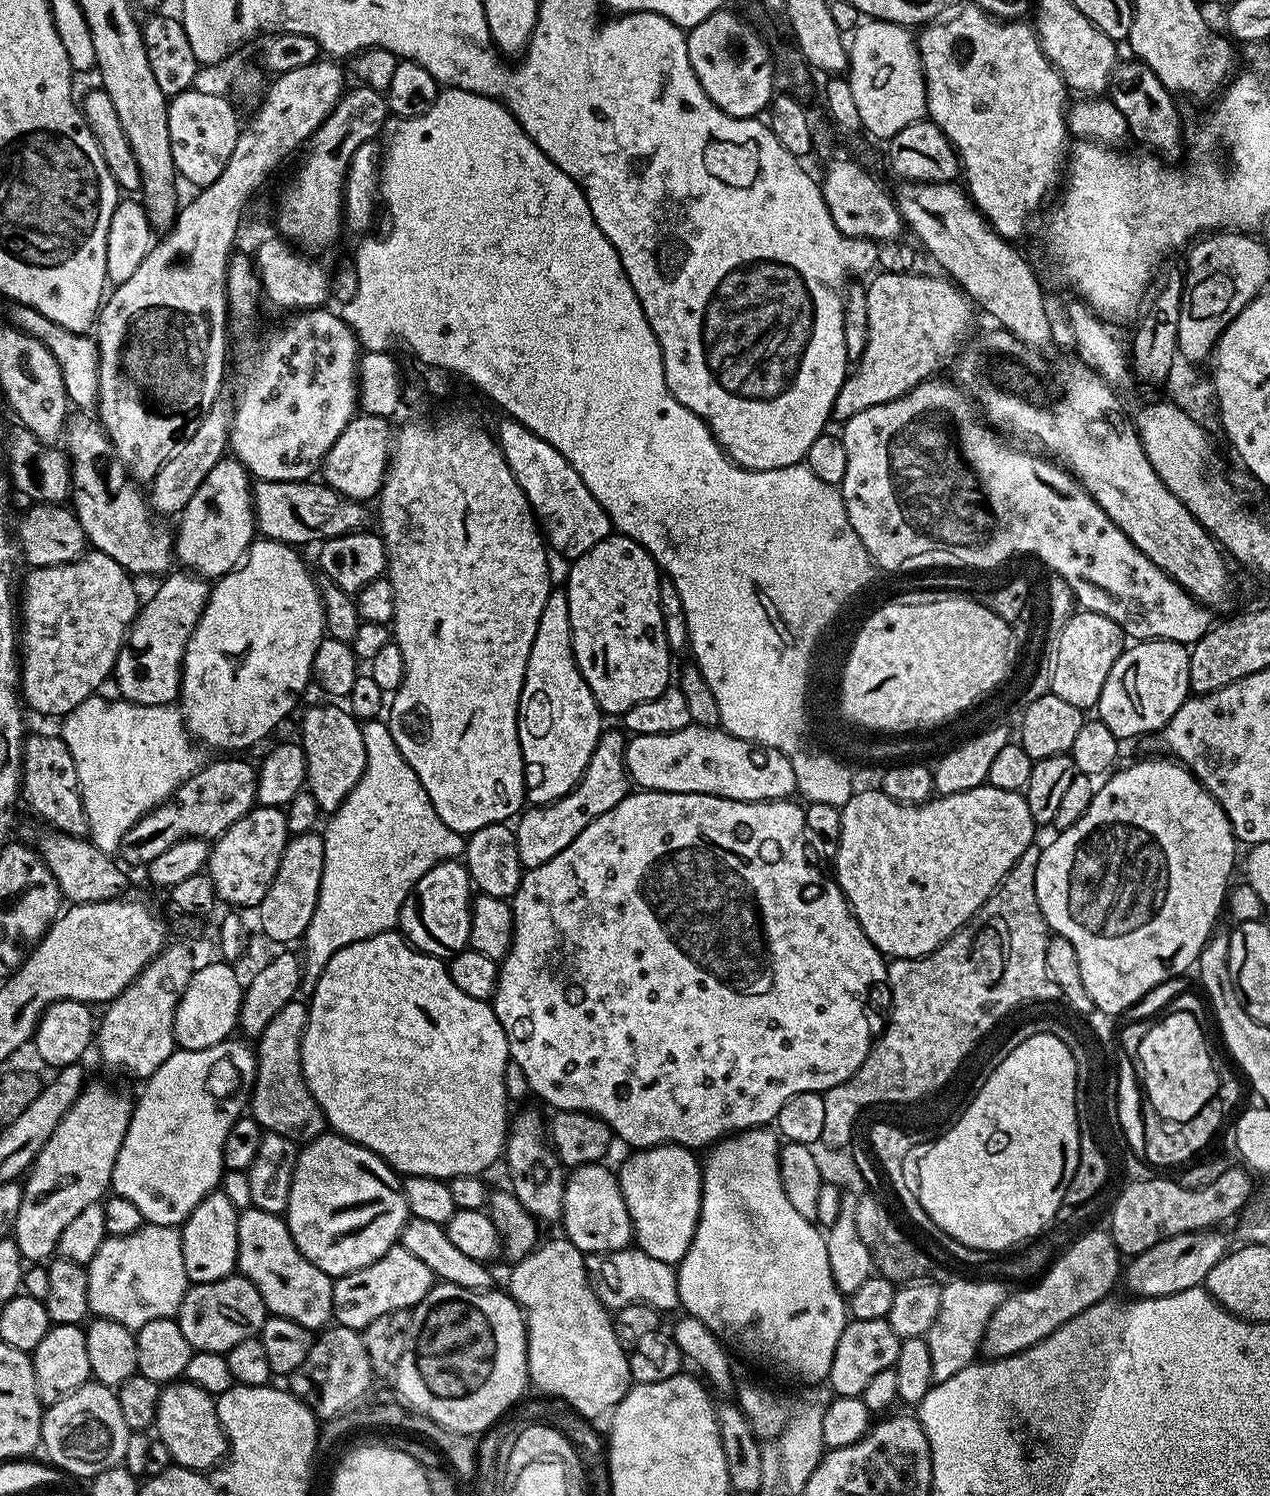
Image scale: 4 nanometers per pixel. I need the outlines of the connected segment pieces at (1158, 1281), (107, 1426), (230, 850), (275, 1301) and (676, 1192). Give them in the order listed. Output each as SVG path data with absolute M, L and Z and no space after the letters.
M1220 1230L1174 1234L1150 1246L1150 1250L1131 1257L1123 1265L1122 1284L1125 1284L1136 1298L1179 1296L1191 1288L1200 1288L1210 1270L1214 1270L1214 1266L1218 1266L1220 1259L1229 1251L1230 1243L1228 1244L1227 1238Z
M95 1382L83 1384L74 1394L49 1405L41 1417L41 1443L49 1456L47 1459L67 1475L70 1473L85 1480L92 1479L104 1469L117 1467L123 1461L130 1434L115 1391Z
M251 808L230 830L217 836L211 845L206 874L214 882L214 890L221 901L237 904L240 908L259 909L274 874L278 874L278 862L282 862L282 850L290 839L284 808Z
M253 1207L240 1212L236 1267L239 1275L247 1278L254 1290L262 1294L262 1302L271 1315L290 1318L290 1322L298 1322L298 1326L309 1330L323 1329L333 1319L333 1277L318 1270L318 1266L294 1246L294 1238L283 1215L275 1216Z
M659 1144L656 1148L641 1148L631 1153L632 1157L618 1168L620 1189L626 1198L626 1210L632 1219L635 1247L641 1252L658 1258L658 1262L679 1265L696 1233L700 1217L700 1195L702 1194L702 1164L697 1153L681 1144Z

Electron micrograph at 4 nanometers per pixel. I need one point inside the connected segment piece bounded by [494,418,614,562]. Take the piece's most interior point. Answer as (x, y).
(573, 520)

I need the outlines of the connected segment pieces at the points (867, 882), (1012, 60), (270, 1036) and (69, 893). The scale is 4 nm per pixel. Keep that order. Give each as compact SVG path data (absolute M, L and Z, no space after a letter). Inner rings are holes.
M987 782L980 784L974 790L962 790L962 794L937 795L927 800L925 804L900 804L876 786L864 788L861 792L859 789L853 791L850 802L846 802L840 809L840 817L842 818L842 834L834 857L834 863L836 863L834 879L844 891L848 906L862 926L866 938L870 938L870 942L874 942L876 949L884 953L885 957L897 960L916 960L919 956L928 956L935 948L946 943L959 928L963 928L979 912L981 906L992 897L992 893L1004 881L1004 875L1014 866L1014 862L1018 862L1018 858L1022 858L1022 850L1026 850L1026 846L1030 846L1037 839L1036 832L1038 832L1038 825L1030 814L1030 806L1023 792L998 790Z
M979 6L962 8L952 14L957 16L949 15L939 22L929 23L921 31L925 32L919 33L920 67L924 69L924 89L928 99L926 116L956 147L962 180L965 180L966 191L976 209L1003 240L1016 242L1027 230L1040 203L1055 188L1057 191L1061 183L1070 152L1066 118L1070 92L1063 75L1040 49L1040 37L1031 23L1023 19L998 20Z
M297 998L282 1006L282 1010L270 1018L270 1026L266 1026L255 1041L256 1081L250 1101L250 1114L265 1132L282 1134L282 1138L297 1142L317 1140L326 1132L324 1111L304 1081L300 1061L304 1031L308 1025L308 1004L302 1000Z
M45 831L38 844L40 858L58 882L61 897L72 904L106 902L123 897L128 888L128 876L115 864L109 853L98 850L91 839L68 836L65 832Z

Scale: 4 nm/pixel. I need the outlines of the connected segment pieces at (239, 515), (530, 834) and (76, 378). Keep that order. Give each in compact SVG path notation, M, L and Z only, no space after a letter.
M225 458L206 474L202 486L194 490L194 498L186 502L184 511L179 513L180 525L174 528L174 556L185 569L205 578L219 578L232 571L247 557L248 547L258 536L256 509L252 507L253 477L247 468L235 458Z
M601 731L594 754L590 754L590 762L573 792L558 798L553 804L529 807L515 821L518 858L525 869L537 868L542 862L554 858L554 854L566 850L566 846L570 846L570 842L574 842L574 838L578 838L594 818L606 814L606 810L614 810L622 798L630 795L630 781L624 765L626 736L620 732Z
M13 303L11 307L11 323L30 338L38 338L38 342L42 342L45 351L54 354L54 358L58 361L62 370L69 401L75 407L77 404L80 407L77 409L80 410L95 409L98 390L100 389L98 386L100 351L98 350L95 339L91 335L82 332L66 330L62 326L58 326L58 322L46 318L46 314L38 314L38 310L34 310L25 304Z

